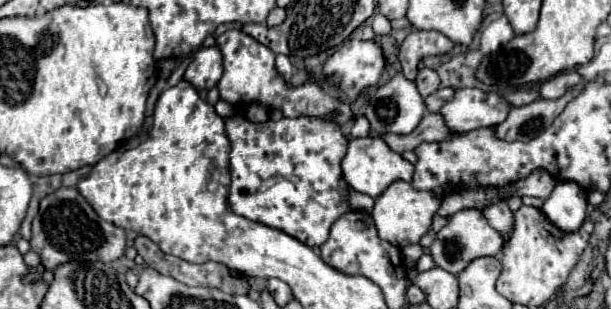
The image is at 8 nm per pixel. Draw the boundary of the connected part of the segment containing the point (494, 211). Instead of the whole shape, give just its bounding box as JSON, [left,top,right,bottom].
[482,200,514,240]

